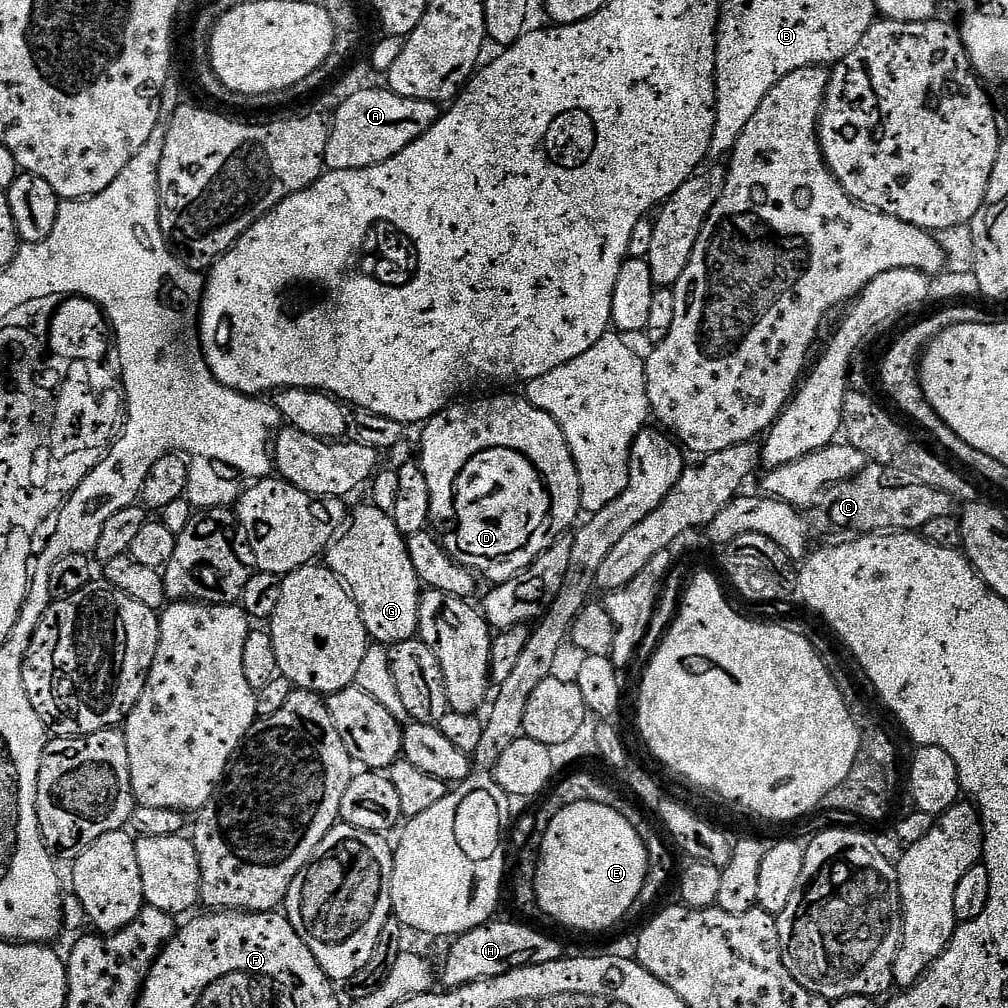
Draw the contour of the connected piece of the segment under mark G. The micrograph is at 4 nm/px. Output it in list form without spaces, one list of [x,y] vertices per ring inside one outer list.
[[[377,506],[362,509],[357,514],[356,521],[354,520],[355,516],[351,521],[352,529],[350,524],[347,531],[327,549],[327,567],[348,585],[356,605],[360,608],[362,622],[366,626],[369,637],[377,645],[395,646],[403,643],[404,640],[413,639],[420,632],[422,581],[414,568],[412,555],[408,553],[406,536],[396,520]]]

